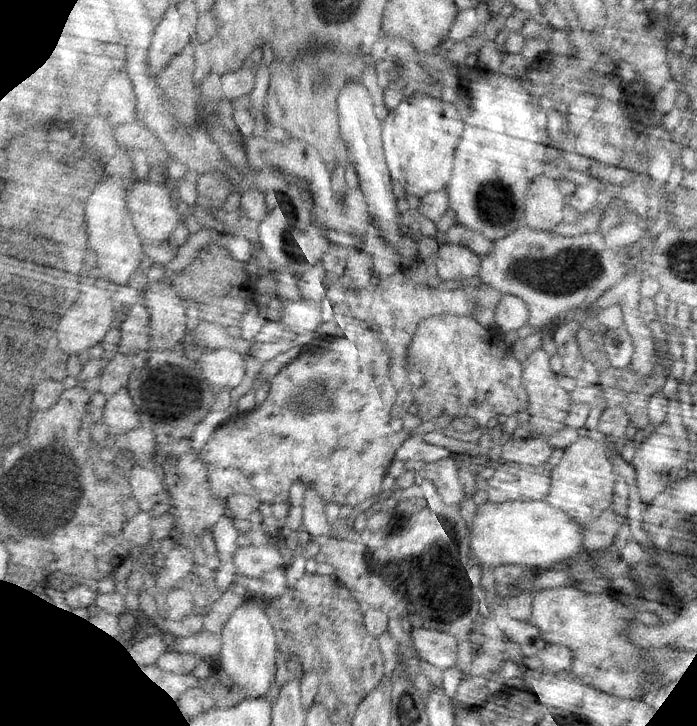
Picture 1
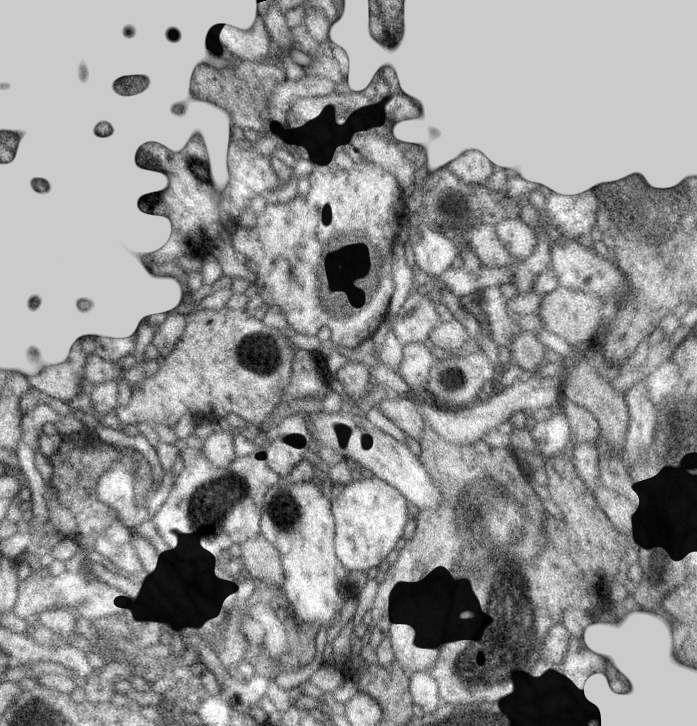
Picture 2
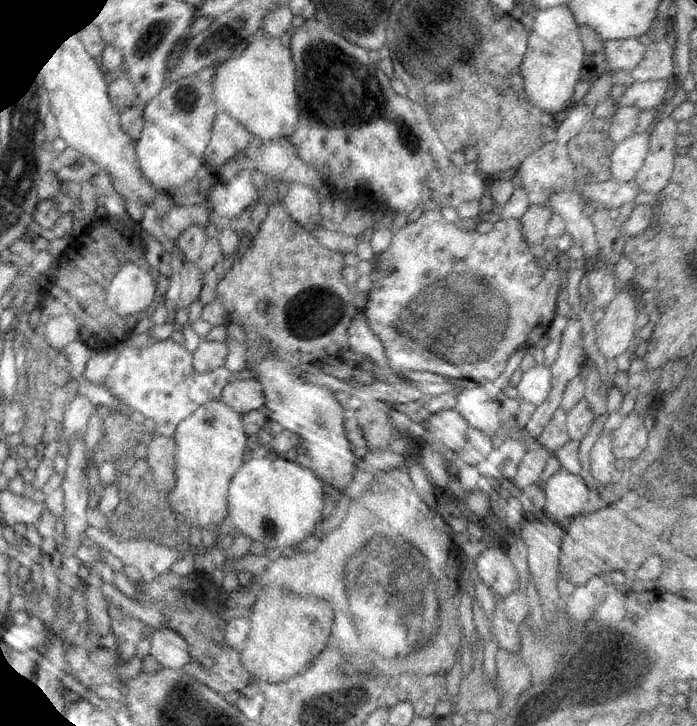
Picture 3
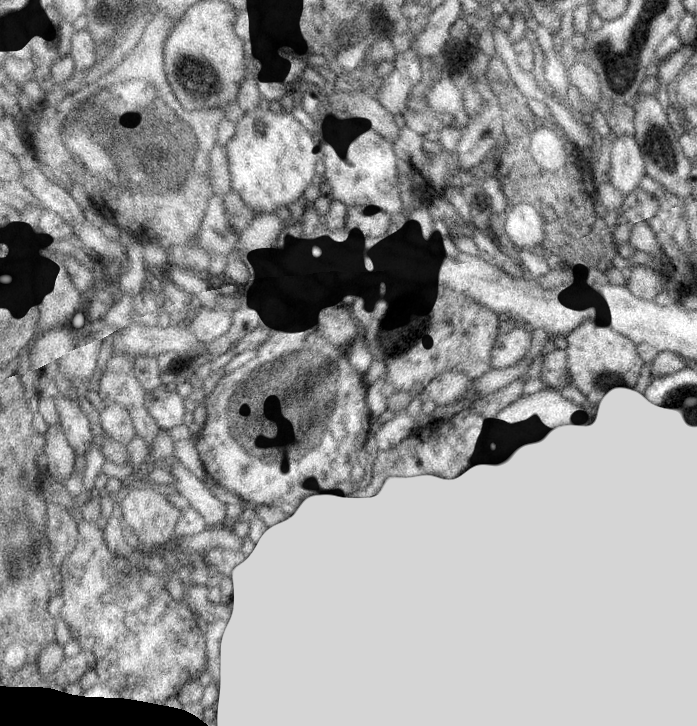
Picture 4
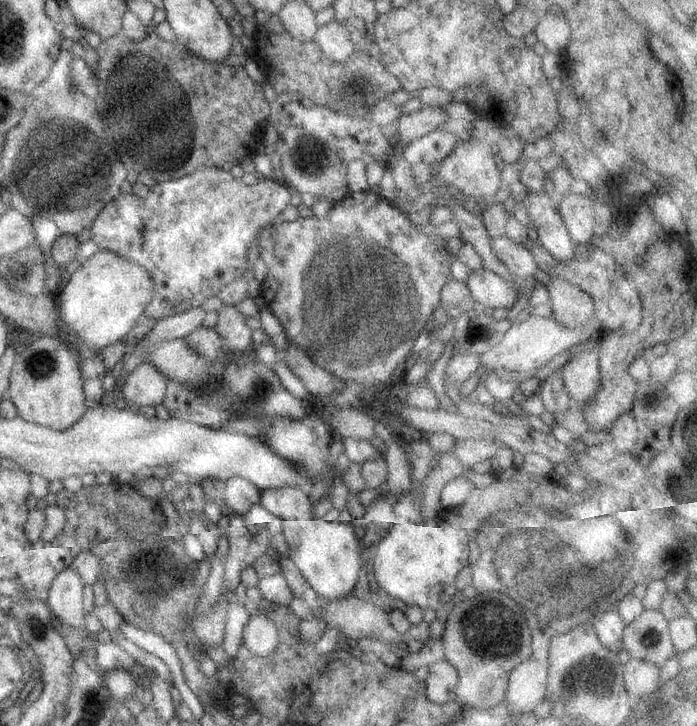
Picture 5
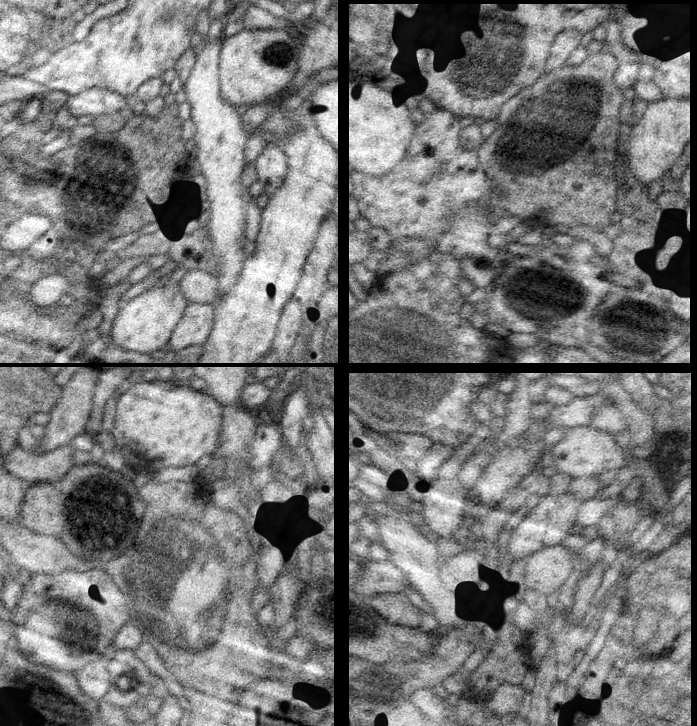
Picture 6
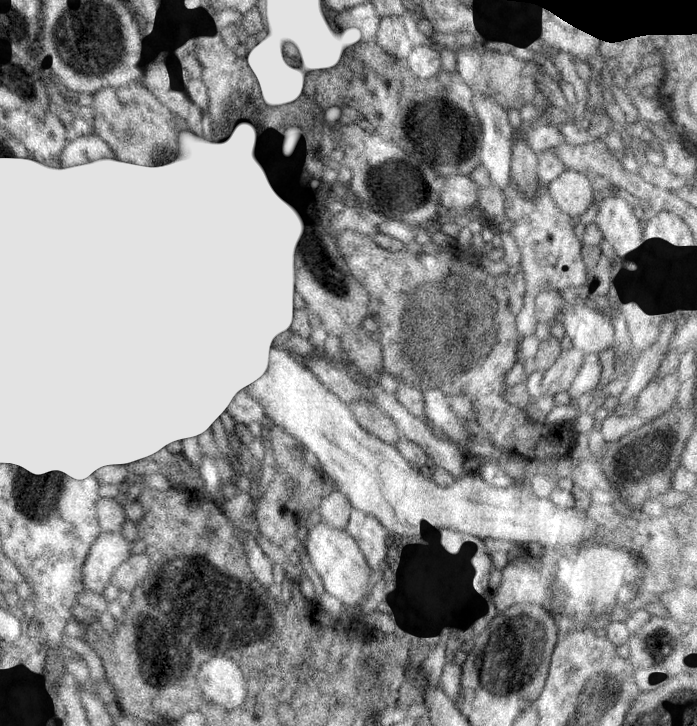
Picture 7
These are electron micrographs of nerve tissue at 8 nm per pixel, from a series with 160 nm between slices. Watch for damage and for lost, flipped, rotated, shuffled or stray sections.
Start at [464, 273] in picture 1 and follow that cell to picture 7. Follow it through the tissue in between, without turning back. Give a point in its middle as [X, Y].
[371, 538]

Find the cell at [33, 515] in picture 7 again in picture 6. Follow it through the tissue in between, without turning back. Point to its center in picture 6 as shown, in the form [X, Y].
[160, 17]

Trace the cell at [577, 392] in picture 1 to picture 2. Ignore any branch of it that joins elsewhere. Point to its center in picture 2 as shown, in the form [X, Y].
[228, 361]

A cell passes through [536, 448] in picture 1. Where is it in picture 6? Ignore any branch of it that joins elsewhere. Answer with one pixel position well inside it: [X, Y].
[270, 167]

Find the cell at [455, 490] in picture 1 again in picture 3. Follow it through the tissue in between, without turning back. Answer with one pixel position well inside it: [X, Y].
[304, 206]

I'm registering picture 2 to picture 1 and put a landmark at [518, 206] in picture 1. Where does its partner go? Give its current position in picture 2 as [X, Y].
[271, 536]

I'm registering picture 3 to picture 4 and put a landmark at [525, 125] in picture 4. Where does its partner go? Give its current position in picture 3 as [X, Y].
[59, 365]

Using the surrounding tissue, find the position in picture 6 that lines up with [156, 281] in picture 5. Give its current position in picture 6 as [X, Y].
[380, 164]

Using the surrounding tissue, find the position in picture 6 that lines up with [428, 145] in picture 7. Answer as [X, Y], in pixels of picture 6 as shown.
[607, 315]

